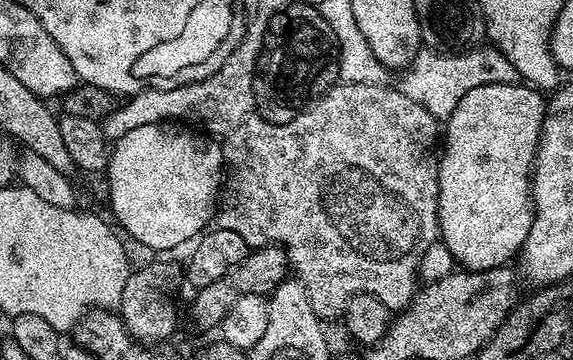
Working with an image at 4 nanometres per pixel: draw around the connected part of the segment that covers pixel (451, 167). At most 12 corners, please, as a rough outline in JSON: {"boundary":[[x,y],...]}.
{"boundary":[[486,84],[446,119],[439,241],[509,265],[532,227],[546,98]]}

